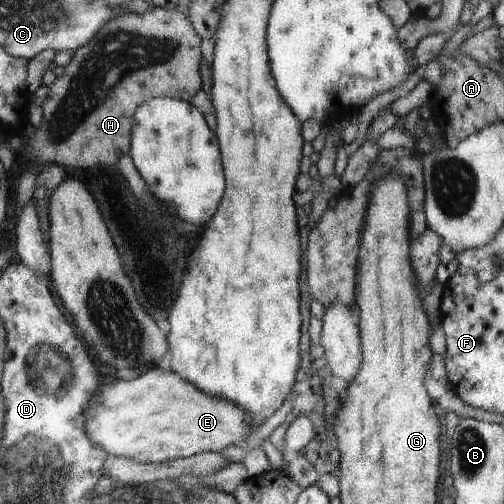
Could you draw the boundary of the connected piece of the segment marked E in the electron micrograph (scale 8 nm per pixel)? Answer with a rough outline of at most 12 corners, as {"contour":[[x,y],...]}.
{"contour":[[154,368],[104,384],[87,428],[161,464],[243,447],[258,424]]}

